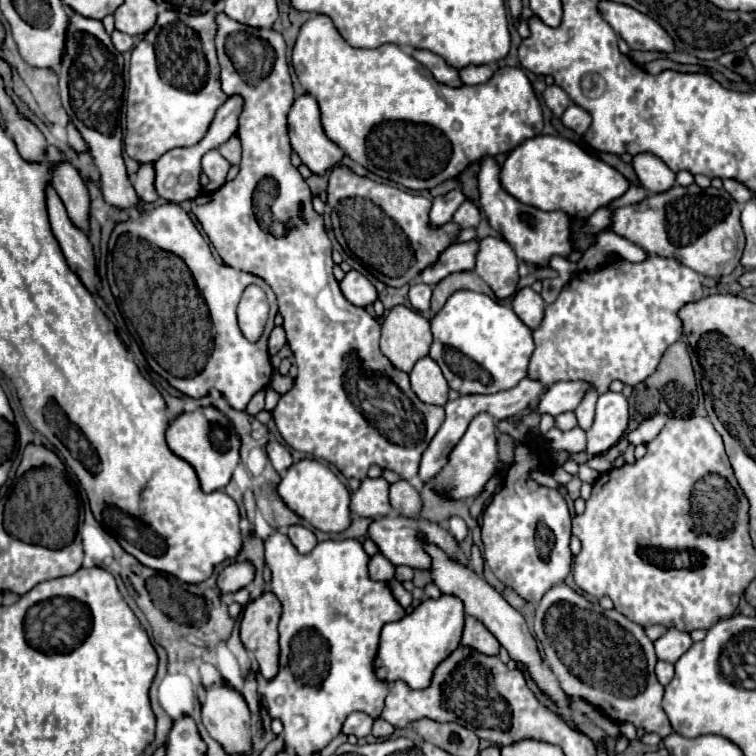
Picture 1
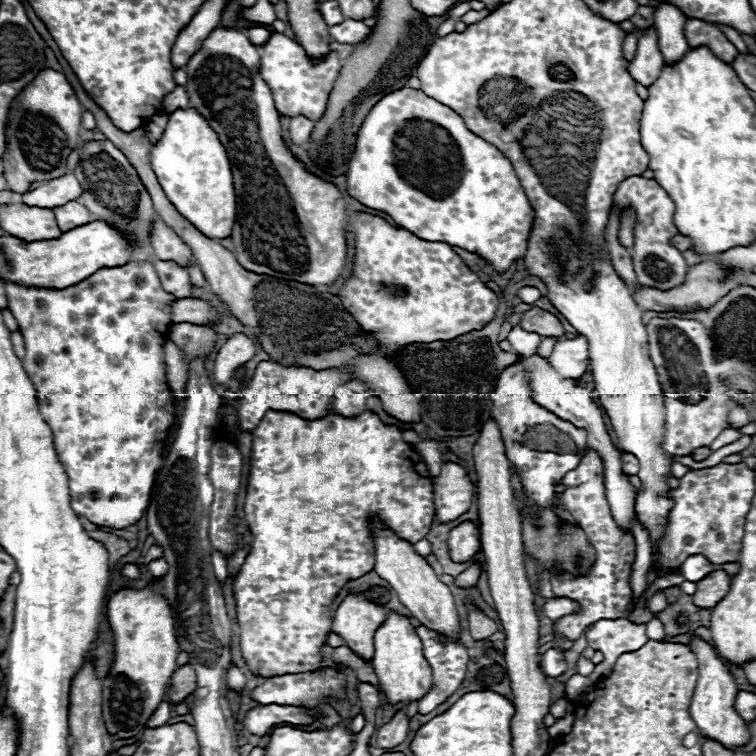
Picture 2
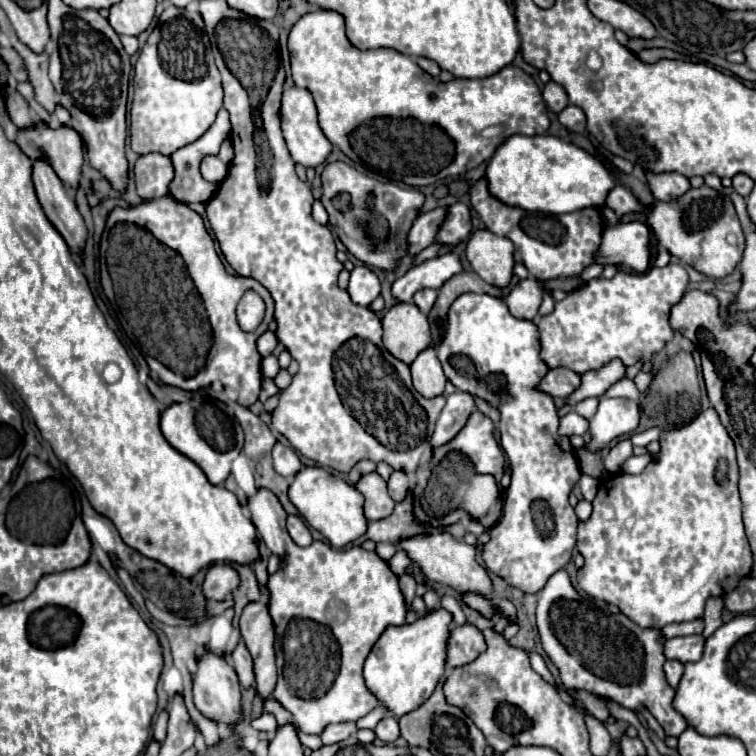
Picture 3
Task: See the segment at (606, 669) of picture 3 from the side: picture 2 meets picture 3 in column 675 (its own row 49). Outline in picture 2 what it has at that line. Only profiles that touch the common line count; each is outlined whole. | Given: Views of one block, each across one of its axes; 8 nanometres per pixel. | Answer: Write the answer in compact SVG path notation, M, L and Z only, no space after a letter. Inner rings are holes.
M698 18L688 20L684 24L684 36L688 40L690 50L700 48L700 46L708 46L710 52L726 64L732 64L736 54L738 54L734 44L728 42L726 36L716 26L712 26L710 22L704 22L704 20L698 20Z

